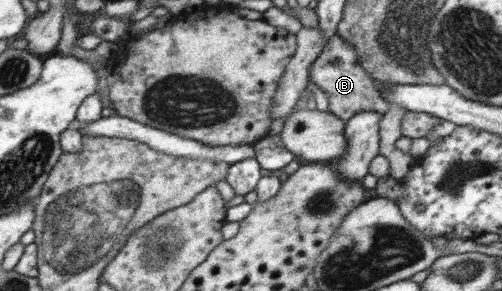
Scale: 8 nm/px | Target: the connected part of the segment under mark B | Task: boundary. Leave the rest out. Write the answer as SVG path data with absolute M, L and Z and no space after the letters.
M341 35L334 36L323 46L320 55L309 66L309 78L324 93L328 100L328 111L347 121L360 110L386 112L387 104L380 93L379 86L370 75L366 74L358 64L356 50Z

